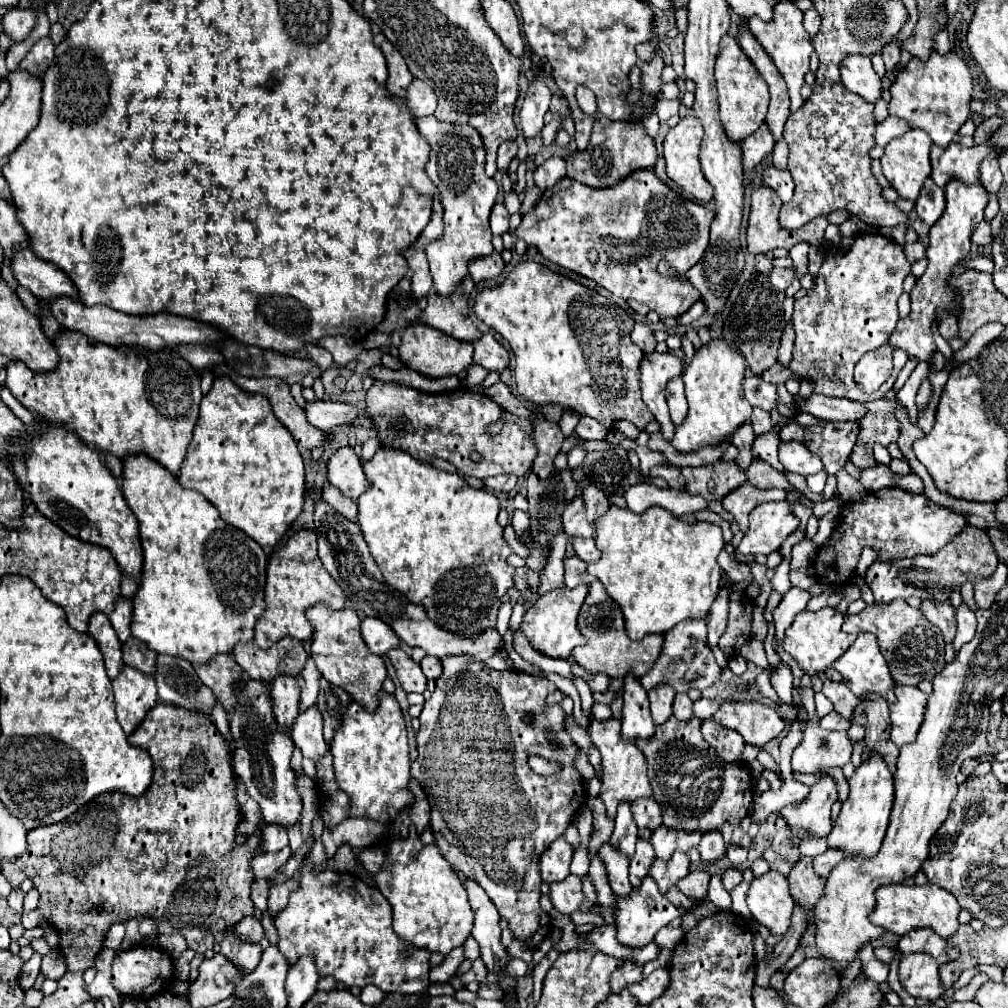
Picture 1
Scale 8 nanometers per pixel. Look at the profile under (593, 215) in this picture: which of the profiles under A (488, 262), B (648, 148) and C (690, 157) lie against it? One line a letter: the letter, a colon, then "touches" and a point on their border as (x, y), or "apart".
A: apart
B: touches (607, 186)
C: touches (691, 198)

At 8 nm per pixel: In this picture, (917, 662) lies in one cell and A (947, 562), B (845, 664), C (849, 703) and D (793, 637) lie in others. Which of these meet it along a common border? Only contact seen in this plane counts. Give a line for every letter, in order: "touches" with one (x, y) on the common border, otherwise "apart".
A: touches (890, 602)
B: touches (881, 653)
C: apart
D: touches (843, 630)

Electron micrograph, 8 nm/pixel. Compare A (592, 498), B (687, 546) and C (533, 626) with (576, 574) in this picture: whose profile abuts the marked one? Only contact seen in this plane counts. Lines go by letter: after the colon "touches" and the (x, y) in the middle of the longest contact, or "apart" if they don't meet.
A: apart
B: touches (590, 574)
C: touches (575, 586)

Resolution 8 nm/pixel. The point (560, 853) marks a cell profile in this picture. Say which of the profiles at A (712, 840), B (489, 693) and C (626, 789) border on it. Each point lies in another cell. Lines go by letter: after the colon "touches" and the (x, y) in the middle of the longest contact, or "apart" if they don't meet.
A: apart
B: touches (542, 853)
C: apart

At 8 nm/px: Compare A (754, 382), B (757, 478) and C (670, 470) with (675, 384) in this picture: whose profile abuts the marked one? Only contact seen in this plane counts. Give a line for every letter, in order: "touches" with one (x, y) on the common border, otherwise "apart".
A: apart
B: apart
C: apart

